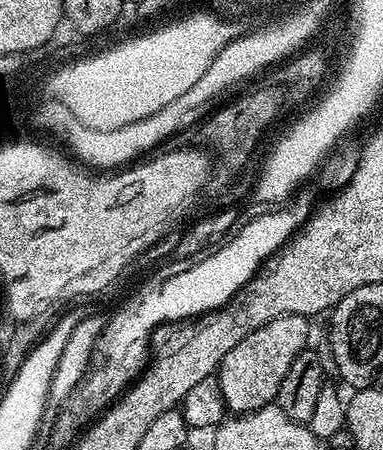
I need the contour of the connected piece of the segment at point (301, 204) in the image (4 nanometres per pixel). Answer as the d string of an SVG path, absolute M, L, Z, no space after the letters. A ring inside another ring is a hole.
M350 138L343 139L322 161L316 178L306 180L294 192L288 206L278 206L273 210L263 211L256 218L256 222L250 224L250 228L246 228L242 236L238 236L238 240L230 242L230 248L226 248L226 252L218 252L214 260L206 260L206 264L198 264L198 268L186 269L183 273L176 274L178 280L170 279L170 284L166 284L162 292L154 292L154 296L150 296L150 300L146 300L146 304L142 304L138 312L130 312L130 316L122 316L122 320L115 320L110 316L114 324L107 319L110 332L102 332L96 338L90 364L87 366L87 370L92 372L86 372L88 378L100 376L102 384L106 384L104 407L109 408L142 375L148 363L148 353L152 348L155 328L161 328L163 324L171 322L188 320L201 316L204 312L213 312L215 308L224 307L254 277L260 265L310 219L319 203L318 191L321 188L326 194L342 191L343 186L352 178L352 174L356 174L356 166L361 157L359 145L357 143L354 145Z

